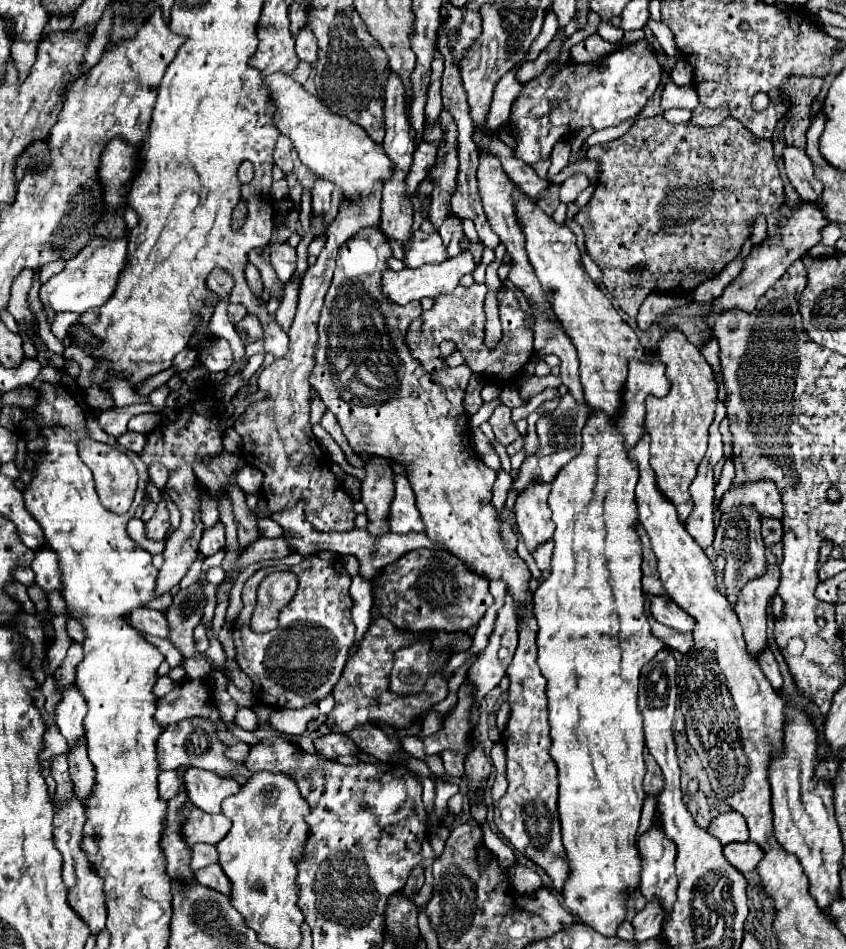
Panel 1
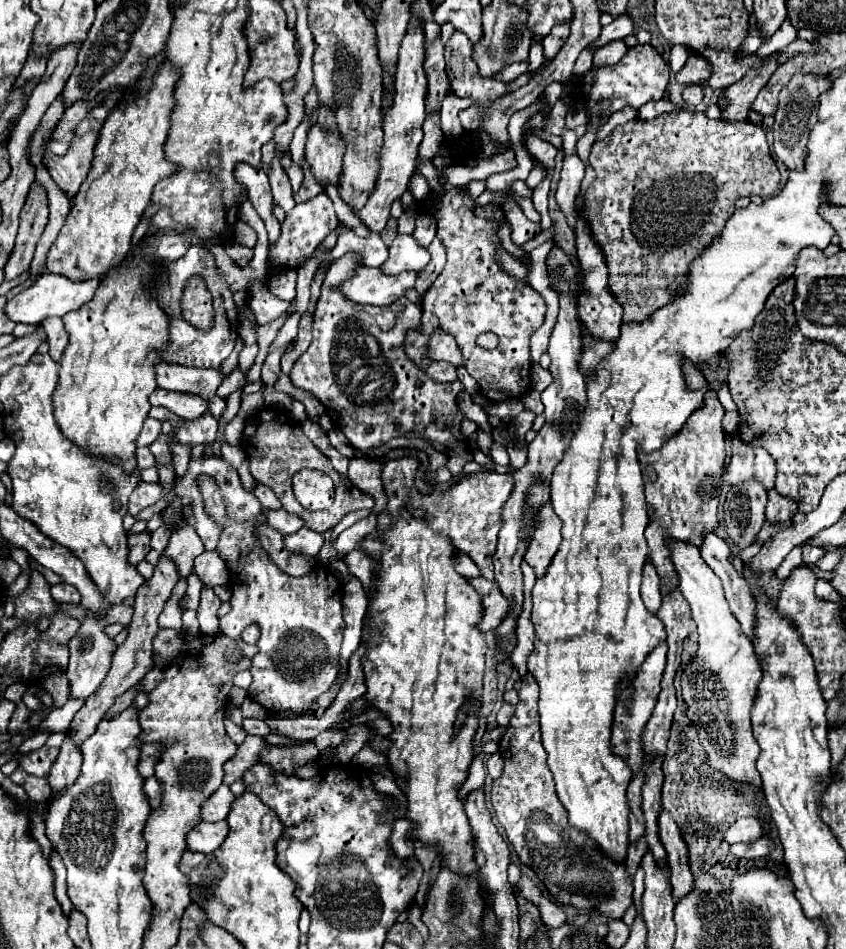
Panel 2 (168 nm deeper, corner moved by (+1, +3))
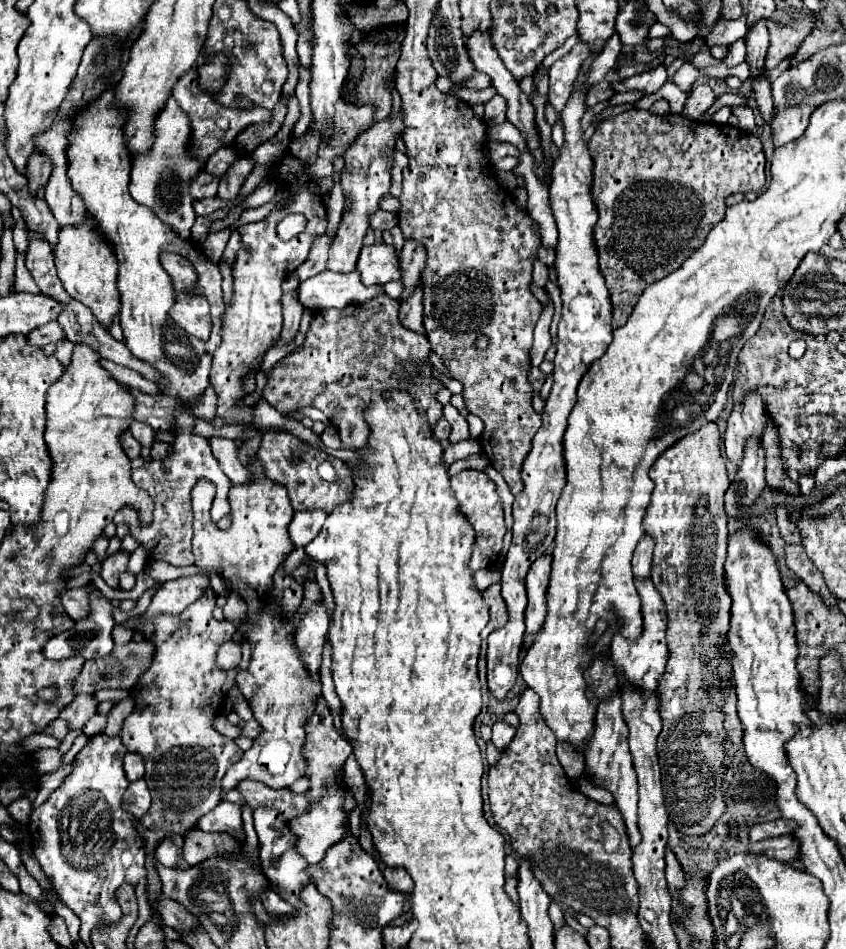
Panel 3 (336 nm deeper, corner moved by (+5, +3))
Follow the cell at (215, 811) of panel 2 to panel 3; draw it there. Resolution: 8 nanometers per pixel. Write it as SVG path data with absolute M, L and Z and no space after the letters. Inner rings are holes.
M222 800L210 814L202 816L202 820L198 822L198 828L206 832L226 832L236 842L246 838L242 828L242 818L240 818L240 806L228 800Z

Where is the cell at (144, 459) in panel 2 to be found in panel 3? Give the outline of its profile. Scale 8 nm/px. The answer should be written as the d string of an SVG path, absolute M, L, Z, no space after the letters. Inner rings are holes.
M128 430L120 436L120 444L122 444L122 450L126 452L126 456L128 456L130 460L134 460L134 458L140 456L140 444L134 440L134 436L130 436Z

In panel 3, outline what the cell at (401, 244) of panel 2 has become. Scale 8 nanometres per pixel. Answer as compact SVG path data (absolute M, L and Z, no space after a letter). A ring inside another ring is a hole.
M388 244L364 246L360 250L356 270L360 270L362 284L366 286L398 280L398 254Z

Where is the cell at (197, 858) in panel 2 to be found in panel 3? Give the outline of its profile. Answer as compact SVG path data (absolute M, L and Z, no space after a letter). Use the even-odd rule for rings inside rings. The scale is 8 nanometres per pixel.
M170 834L166 836L158 846L156 846L156 860L160 860L164 866L176 866L178 856L182 856L182 846L184 846L184 838L180 834Z

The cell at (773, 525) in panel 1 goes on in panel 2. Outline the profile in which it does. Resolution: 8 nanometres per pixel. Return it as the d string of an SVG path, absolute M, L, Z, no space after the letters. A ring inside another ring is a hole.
M774 488L768 492L768 506L766 506L766 520L768 522L786 522L792 518L794 510L796 510L796 504L792 500L778 496Z

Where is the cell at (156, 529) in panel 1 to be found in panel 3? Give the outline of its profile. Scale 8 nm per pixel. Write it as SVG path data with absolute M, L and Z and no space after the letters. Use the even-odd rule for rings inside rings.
M116 552L112 558L106 558L102 560L102 568L100 568L100 576L102 580L110 586L110 588L118 588L118 576L126 570L126 564L128 564L128 554L122 554L122 552Z

